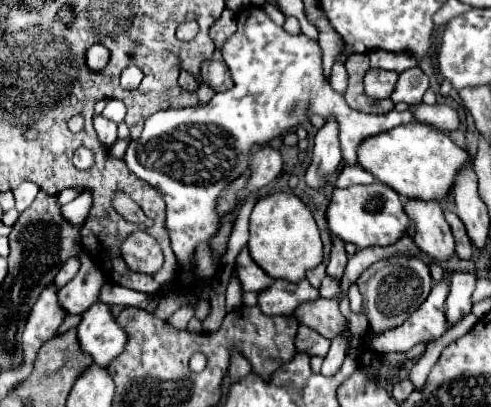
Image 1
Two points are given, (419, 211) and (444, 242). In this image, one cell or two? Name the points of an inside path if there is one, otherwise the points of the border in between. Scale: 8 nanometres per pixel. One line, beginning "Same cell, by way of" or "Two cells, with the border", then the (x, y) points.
Same cell, by way of (442, 244)

